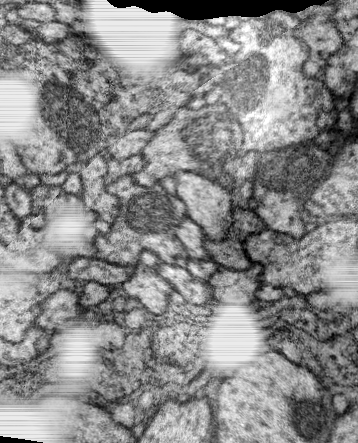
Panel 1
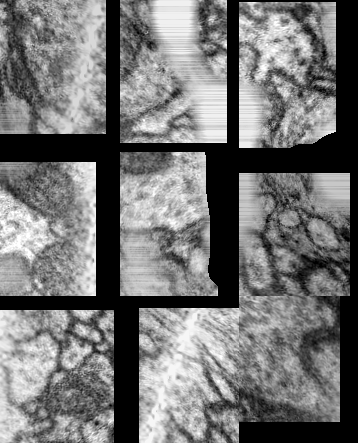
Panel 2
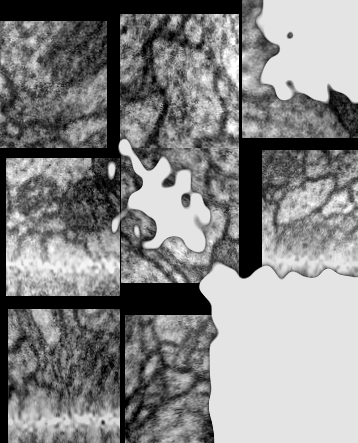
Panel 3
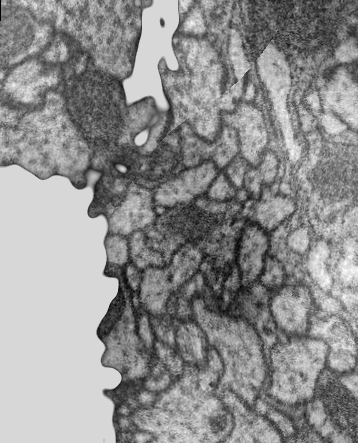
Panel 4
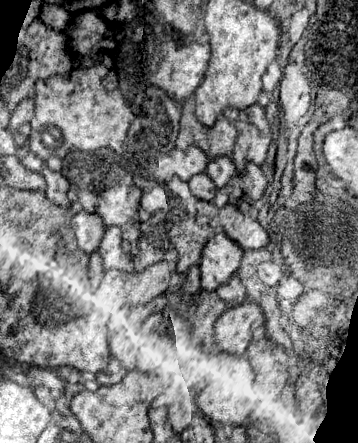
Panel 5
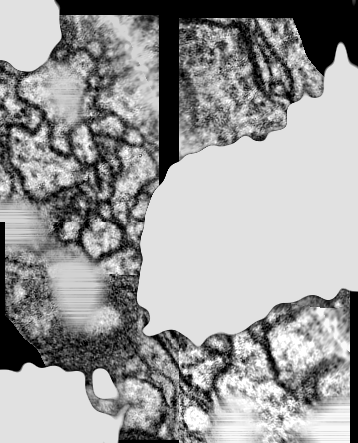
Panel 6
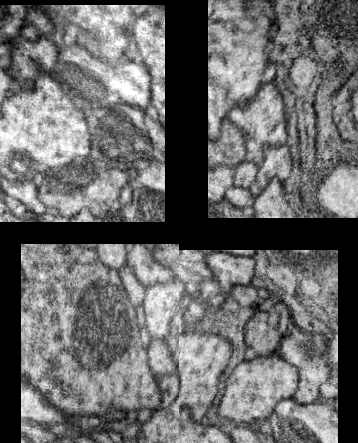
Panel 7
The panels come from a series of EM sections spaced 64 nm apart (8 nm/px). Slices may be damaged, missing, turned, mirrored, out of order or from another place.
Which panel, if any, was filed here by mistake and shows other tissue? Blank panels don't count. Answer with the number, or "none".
none

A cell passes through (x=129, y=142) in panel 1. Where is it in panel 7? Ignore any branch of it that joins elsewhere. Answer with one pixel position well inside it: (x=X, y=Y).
(x=111, y=249)

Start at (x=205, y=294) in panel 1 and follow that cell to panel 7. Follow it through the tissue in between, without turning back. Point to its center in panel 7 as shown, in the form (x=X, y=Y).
(x=276, y=162)

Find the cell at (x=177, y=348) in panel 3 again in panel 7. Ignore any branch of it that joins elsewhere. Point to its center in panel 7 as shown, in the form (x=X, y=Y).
(x=178, y=334)

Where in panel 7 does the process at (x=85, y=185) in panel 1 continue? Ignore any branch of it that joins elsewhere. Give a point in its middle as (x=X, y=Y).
(x=162, y=302)

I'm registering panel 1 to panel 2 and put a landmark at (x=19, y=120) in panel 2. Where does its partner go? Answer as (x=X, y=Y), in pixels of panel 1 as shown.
(x=63, y=8)

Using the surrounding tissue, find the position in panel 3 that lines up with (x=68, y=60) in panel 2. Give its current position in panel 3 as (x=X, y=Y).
(x=38, y=41)

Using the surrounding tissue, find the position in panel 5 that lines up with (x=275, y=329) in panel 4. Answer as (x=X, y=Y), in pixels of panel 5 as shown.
(x=211, y=346)

